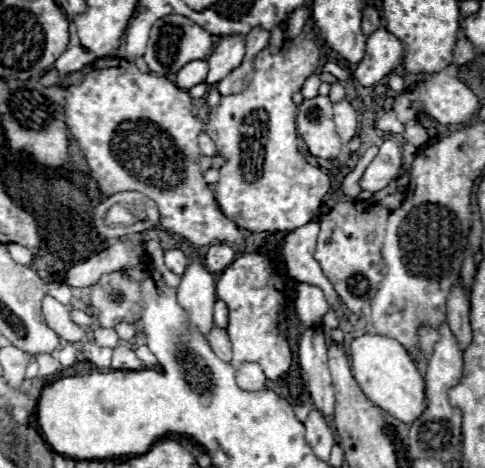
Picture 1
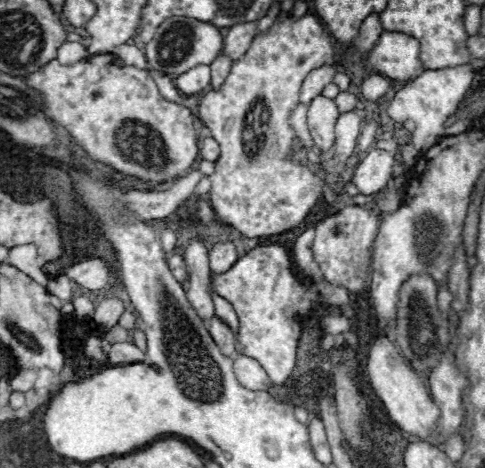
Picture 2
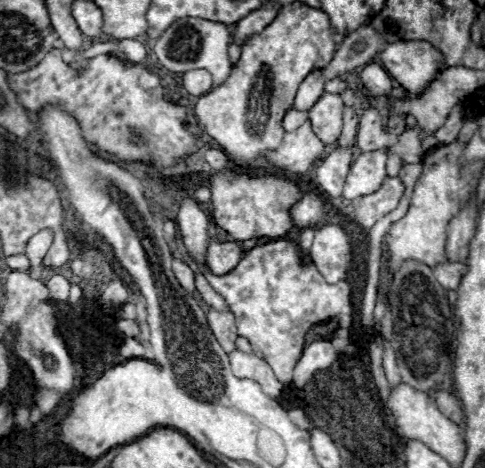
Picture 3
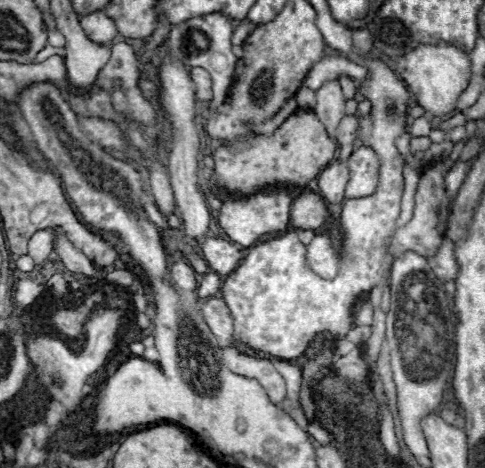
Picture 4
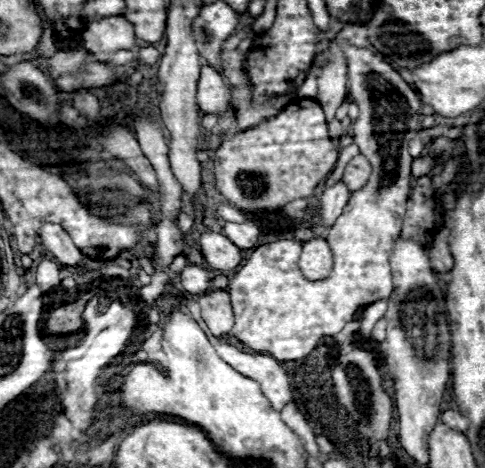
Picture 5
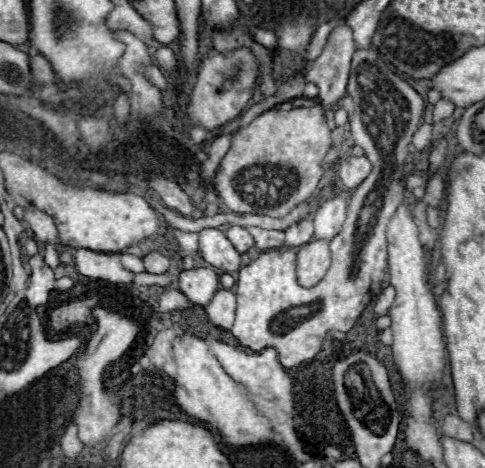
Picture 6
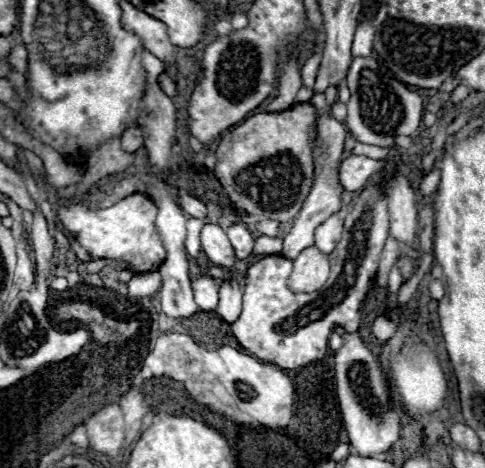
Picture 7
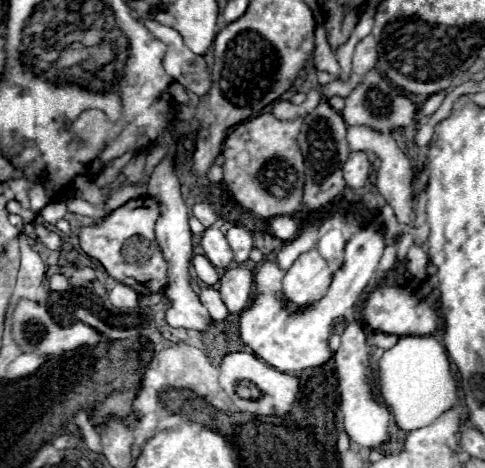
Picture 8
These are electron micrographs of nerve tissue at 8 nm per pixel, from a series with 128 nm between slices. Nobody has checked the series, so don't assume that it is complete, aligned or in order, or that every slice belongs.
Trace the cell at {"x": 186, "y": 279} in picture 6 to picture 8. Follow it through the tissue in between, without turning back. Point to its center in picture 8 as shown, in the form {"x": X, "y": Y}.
{"x": 211, "y": 298}

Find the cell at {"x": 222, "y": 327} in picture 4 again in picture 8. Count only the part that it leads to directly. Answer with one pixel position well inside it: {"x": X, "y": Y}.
{"x": 236, "y": 287}

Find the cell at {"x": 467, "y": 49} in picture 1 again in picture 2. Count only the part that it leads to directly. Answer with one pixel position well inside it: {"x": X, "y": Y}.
{"x": 480, "y": 47}

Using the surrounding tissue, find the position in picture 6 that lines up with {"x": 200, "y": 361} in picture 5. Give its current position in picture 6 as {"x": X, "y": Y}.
{"x": 200, "y": 361}

